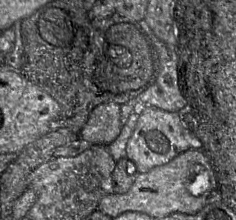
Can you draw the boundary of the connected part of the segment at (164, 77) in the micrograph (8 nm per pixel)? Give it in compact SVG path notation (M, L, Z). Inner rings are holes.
M144 19L139 25L158 51L160 73L155 84L134 98L135 101L168 112L184 111L188 107L188 101L179 86L177 50L170 50L159 40Z

